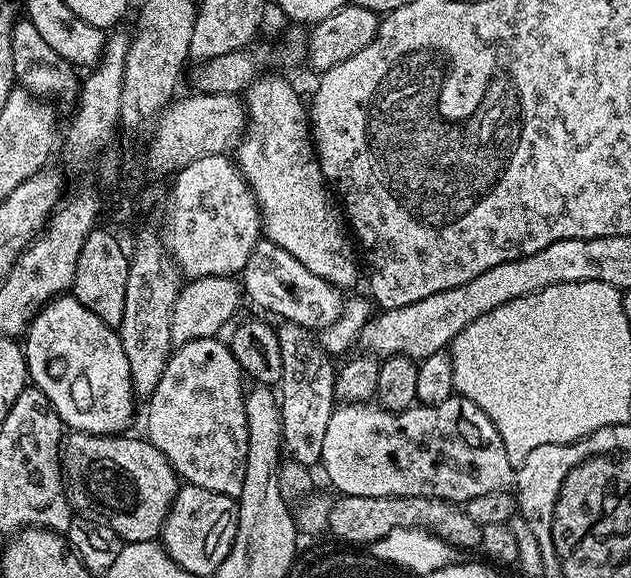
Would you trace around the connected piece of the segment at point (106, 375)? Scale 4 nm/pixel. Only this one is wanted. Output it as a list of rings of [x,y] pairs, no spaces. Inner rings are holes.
[[[65,293],[46,304],[32,319],[22,339],[24,359],[28,363],[28,378],[50,401],[50,405],[72,431],[85,431],[91,435],[118,435],[129,430],[132,414],[136,411],[138,396],[132,390],[130,361],[126,361],[126,349],[122,349],[119,334],[107,327],[86,305],[82,305],[71,293]]]

